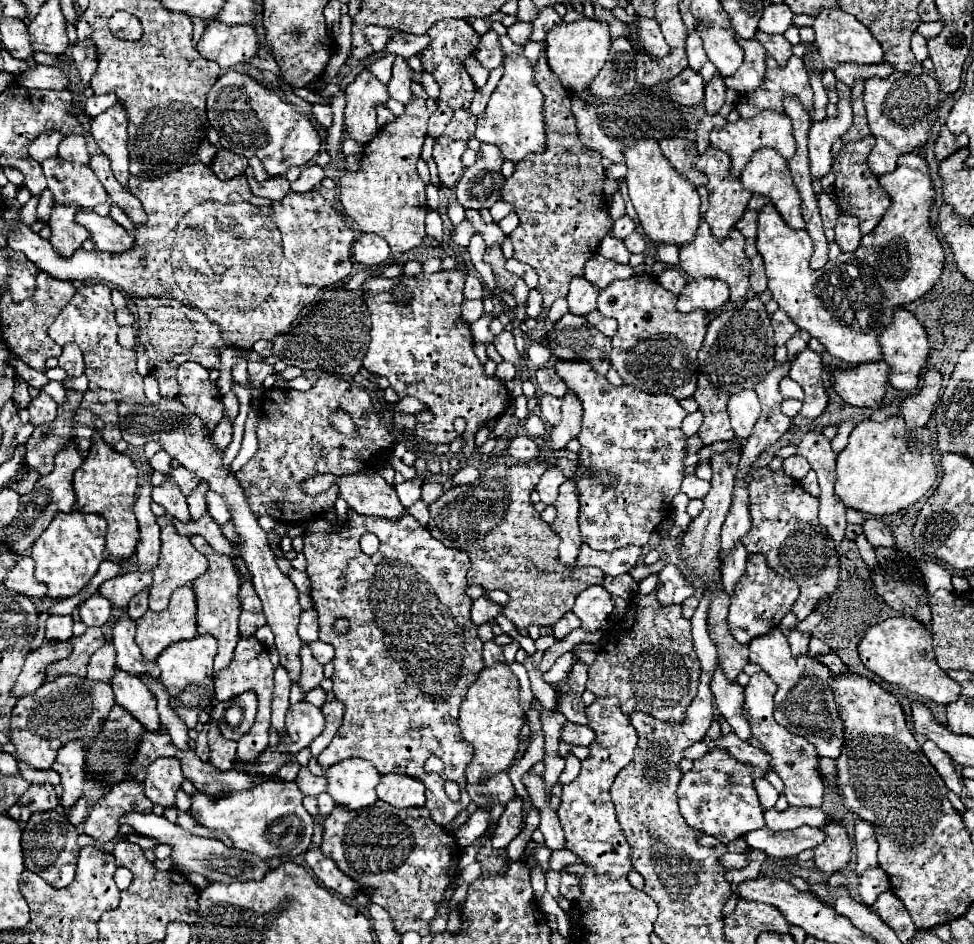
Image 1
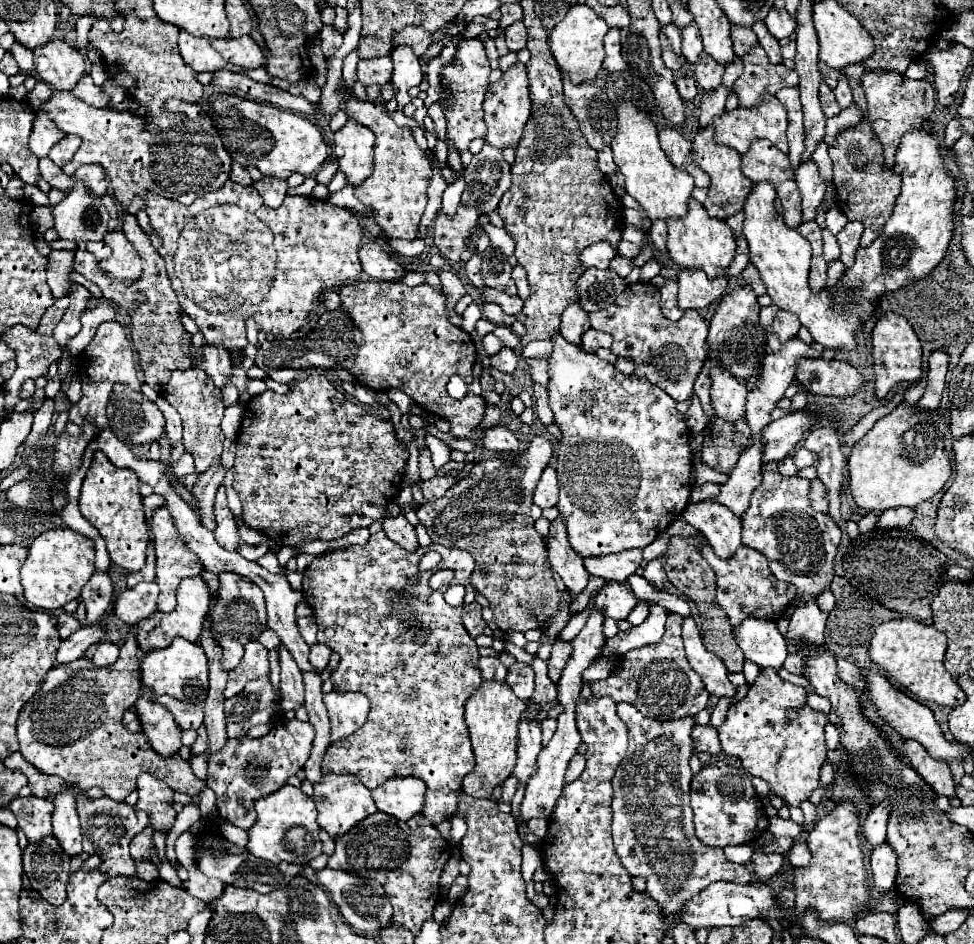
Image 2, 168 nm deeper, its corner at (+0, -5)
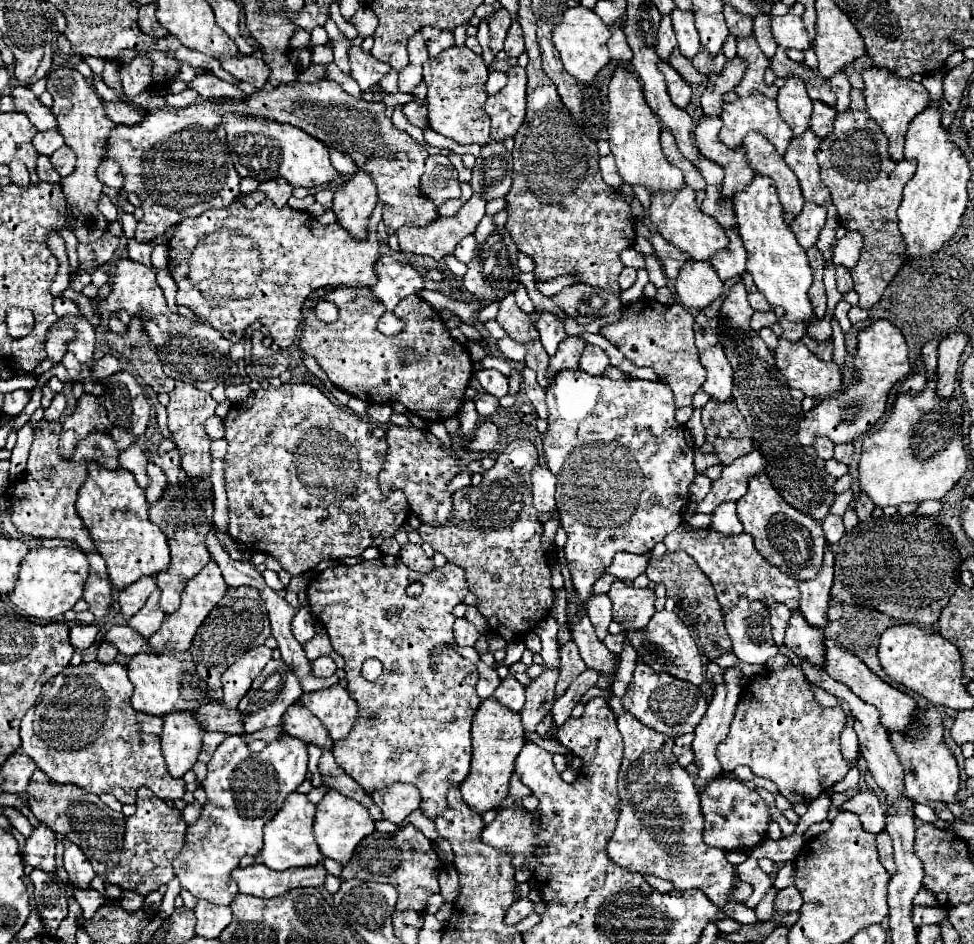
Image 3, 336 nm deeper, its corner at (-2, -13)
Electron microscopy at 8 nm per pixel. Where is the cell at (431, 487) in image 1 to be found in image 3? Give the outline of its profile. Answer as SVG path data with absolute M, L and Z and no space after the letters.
M463 469L463 471L461 471L461 473L459 473L451 483L449 483L449 485L451 485L451 487L449 487L451 493L455 493L457 489L463 489L463 487L467 487L467 485L471 485L471 475L473 475L471 471Z

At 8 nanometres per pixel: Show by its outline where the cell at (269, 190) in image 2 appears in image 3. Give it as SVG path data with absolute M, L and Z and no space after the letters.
M271 179L271 181L265 181L259 185L259 189L263 193L267 193L267 197L277 205L277 207L285 207L289 197L291 197L291 191L293 187L289 185L289 181L285 179Z

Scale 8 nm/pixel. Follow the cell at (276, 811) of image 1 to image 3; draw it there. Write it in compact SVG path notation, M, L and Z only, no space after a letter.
M291 793L281 809L267 825L265 825L265 845L261 851L263 863L269 869L285 871L291 867L309 867L323 863L323 853L319 851L315 837L313 837L313 817L315 817L315 805L307 799L307 795Z

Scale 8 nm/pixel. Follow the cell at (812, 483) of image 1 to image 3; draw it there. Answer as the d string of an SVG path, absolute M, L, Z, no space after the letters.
M847 489L847 491L843 491L841 495L837 495L837 499L835 499L835 503L833 503L833 513L835 515L843 515L845 513L845 509L847 509L847 505L853 501L853 491L851 489Z

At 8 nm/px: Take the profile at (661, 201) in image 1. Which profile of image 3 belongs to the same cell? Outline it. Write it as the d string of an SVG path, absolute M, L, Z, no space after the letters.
M617 65L613 77L609 81L609 147L617 161L619 173L629 185L643 185L649 191L677 191L685 185L681 169L671 165L659 145L661 123L659 117L649 109L643 89L635 73L627 71L627 67Z

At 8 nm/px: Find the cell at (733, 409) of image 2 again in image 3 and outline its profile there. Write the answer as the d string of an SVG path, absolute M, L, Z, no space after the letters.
M703 313L695 315L693 331L695 331L695 345L699 349L701 365L707 371L707 381L703 383L703 389L715 401L729 401L733 389L733 371L725 359L717 333L711 329Z

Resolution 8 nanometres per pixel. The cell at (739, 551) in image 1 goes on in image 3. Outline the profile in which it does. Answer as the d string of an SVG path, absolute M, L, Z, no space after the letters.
M721 503L715 511L713 511L713 521L711 521L711 529L723 533L723 535L735 535L735 533L743 533L743 525L737 517L737 509L735 503Z

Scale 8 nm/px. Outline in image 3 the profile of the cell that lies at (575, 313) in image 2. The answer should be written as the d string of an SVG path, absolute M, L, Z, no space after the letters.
M571 335L567 337L557 353L551 357L551 363L549 363L549 369L547 369L547 381L551 381L555 377L555 373L559 373L561 369L577 369L579 367L579 357L585 349L585 341Z

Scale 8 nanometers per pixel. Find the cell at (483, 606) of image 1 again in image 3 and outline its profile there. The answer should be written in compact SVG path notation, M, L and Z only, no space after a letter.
M461 617L453 623L453 635L455 635L457 645L469 645L469 647L473 647L479 639L477 629L465 617Z

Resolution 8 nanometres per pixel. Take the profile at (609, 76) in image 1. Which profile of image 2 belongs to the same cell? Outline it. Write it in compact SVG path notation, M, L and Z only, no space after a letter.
M611 29L605 35L605 61L603 61L603 69L607 73L623 73L627 69L627 63L621 57L619 29Z

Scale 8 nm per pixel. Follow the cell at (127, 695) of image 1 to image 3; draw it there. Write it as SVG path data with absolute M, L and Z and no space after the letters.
M167 713L161 743L169 773L183 777L195 765L203 745L203 731L195 713Z

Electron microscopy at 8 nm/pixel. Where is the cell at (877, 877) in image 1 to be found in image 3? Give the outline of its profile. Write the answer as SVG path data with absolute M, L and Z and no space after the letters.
M881 831L877 835L877 851L879 851L879 861L881 865L887 869L887 873L891 875L895 871L895 863L893 863L893 847L889 841L889 835L885 831Z

